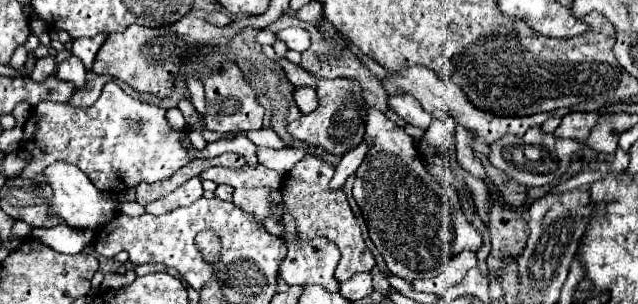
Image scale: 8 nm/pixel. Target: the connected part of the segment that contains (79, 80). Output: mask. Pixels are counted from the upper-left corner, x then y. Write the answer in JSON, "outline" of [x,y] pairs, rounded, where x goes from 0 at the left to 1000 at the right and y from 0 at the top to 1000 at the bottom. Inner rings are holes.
{"outline":[[[108,184],[102,204],[96,204],[89,250],[102,270],[111,270],[121,296],[136,283],[136,224],[130,217],[130,204],[121,184]]]}

